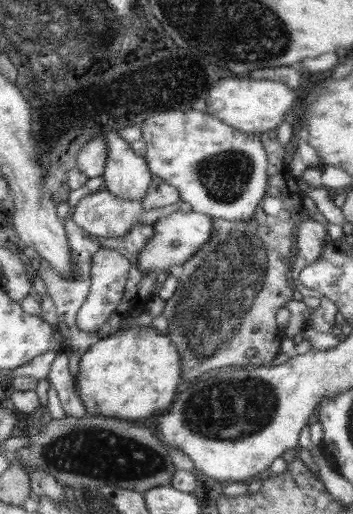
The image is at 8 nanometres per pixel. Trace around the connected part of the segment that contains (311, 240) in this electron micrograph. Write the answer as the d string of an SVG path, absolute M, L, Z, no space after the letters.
M311 219L299 223L294 238L296 244L295 258L298 262L292 265L289 270L292 280L296 280L300 271L305 265L309 265L317 260L323 245L328 239L326 227Z

